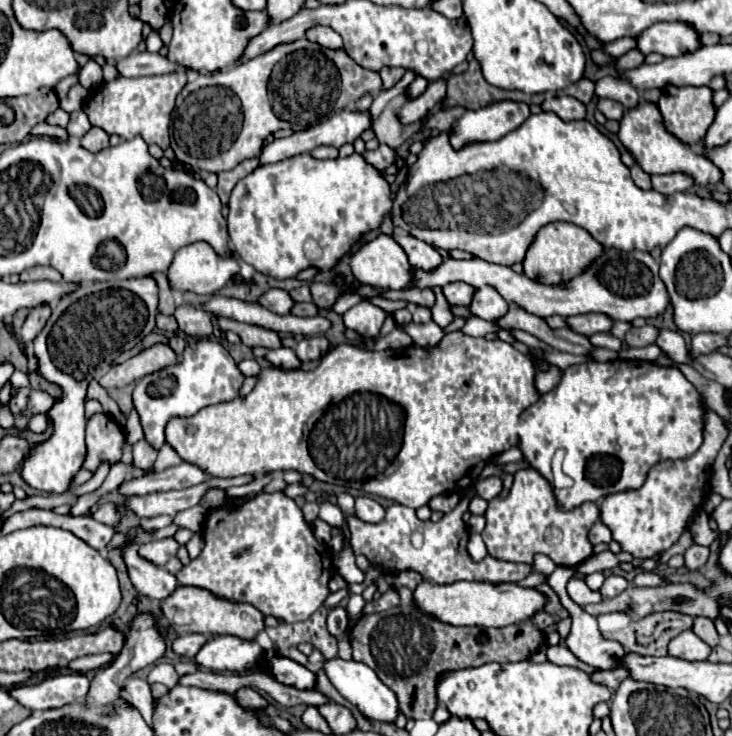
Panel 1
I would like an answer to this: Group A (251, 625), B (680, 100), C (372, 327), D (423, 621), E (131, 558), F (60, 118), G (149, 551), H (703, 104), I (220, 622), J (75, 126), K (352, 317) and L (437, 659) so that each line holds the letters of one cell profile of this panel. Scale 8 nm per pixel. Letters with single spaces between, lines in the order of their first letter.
A I
B H
C K
D L
E
F
G
J

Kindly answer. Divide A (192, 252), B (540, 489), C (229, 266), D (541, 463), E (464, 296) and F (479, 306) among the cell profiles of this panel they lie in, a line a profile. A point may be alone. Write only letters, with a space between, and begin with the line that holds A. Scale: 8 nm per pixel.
A C
B
D
E
F

